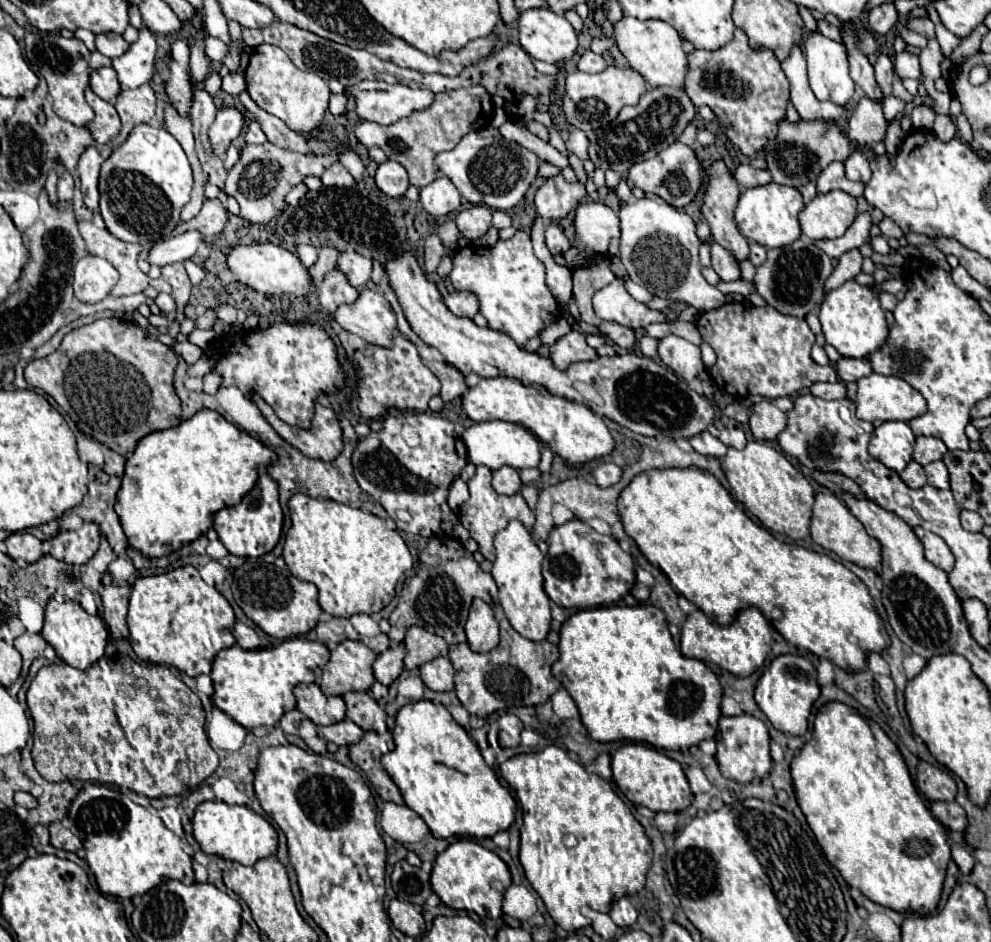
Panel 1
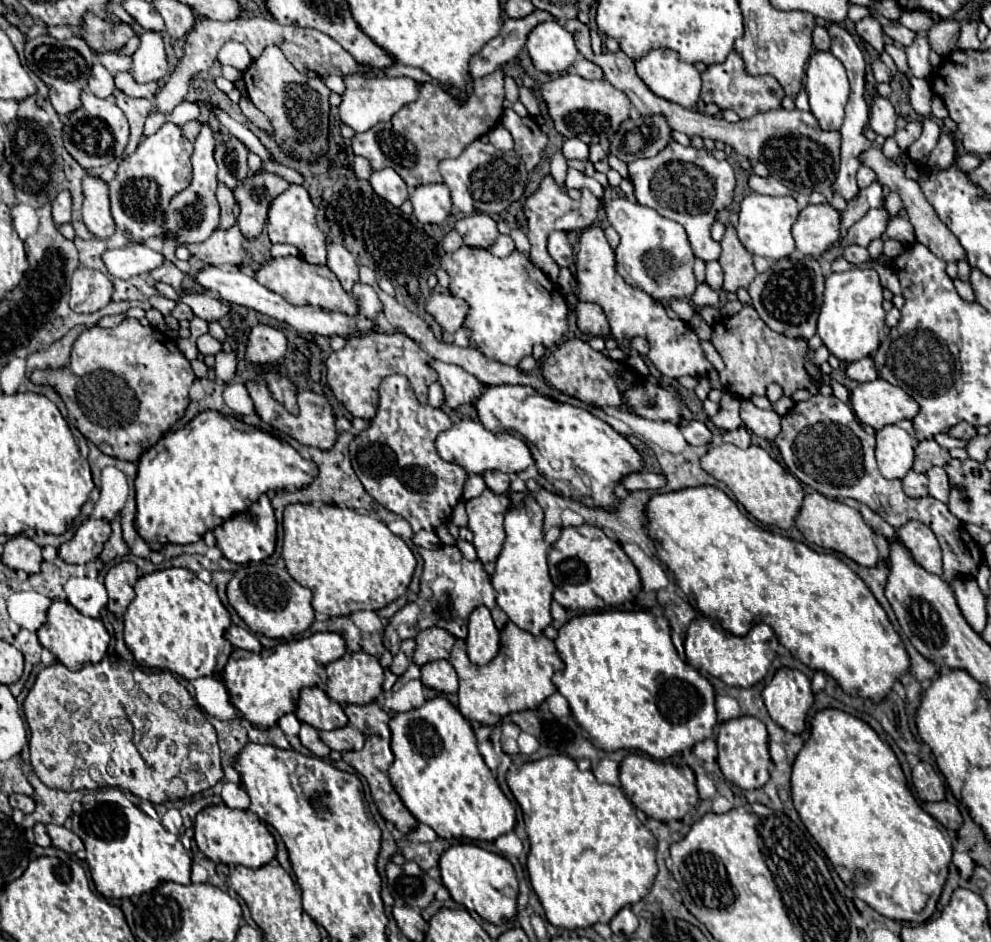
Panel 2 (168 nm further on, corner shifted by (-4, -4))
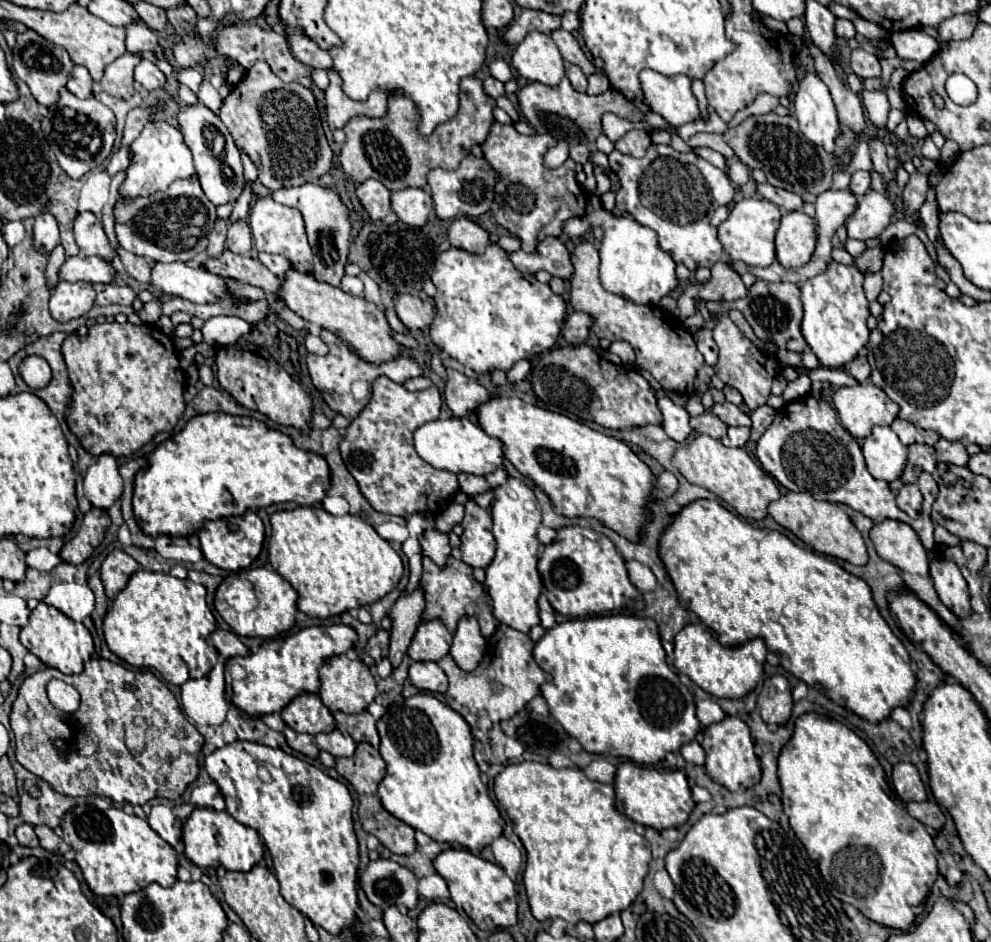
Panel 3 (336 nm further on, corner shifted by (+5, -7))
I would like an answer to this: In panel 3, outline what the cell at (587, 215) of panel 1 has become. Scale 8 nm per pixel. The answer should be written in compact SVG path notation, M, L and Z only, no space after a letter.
M582 241L576 245L574 253L572 253L572 265L574 265L574 273L572 273L572 279L570 279L570 303L576 311L584 311L588 315L594 317L594 325L592 325L592 331L602 339L606 337L608 341L616 341L616 339L622 339L622 341L628 341L632 345L632 349L636 351L636 363L646 369L664 389L670 389L674 393L680 393L680 395L686 395L690 397L694 393L694 381L696 381L696 373L698 369L704 365L704 357L702 353L696 349L696 343L694 343L694 337L690 335L690 331L684 327L682 321L678 321L672 313L660 309L660 307L650 307L650 305L634 305L632 301L624 299L624 297L618 297L614 293L608 293L602 285L600 285L600 279L598 279L598 249L594 243L588 243L588 241Z

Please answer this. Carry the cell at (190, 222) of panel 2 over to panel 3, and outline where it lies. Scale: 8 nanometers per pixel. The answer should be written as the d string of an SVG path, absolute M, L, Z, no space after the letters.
M194 175L188 179L178 179L168 187L168 191L150 197L120 199L116 203L114 215L116 237L126 251L152 261L172 263L190 261L206 251L208 235L216 221L216 205L210 205L208 197L202 193L198 175Z

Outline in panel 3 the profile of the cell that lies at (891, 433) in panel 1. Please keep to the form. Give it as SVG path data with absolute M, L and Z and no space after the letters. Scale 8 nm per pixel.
M874 427L872 435L862 443L862 453L874 479L892 483L904 471L906 447L890 427Z

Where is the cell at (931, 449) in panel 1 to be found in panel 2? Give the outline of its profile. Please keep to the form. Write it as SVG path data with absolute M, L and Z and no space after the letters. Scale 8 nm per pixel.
M921 440L915 446L915 472L927 472L931 466L945 466L943 448L935 440Z

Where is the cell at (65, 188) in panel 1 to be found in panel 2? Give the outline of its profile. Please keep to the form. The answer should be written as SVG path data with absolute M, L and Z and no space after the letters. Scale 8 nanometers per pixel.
M63 190L63 192L57 194L57 198L53 200L51 208L53 208L51 214L53 214L55 228L59 228L61 224L71 222L71 196L67 194L67 190Z

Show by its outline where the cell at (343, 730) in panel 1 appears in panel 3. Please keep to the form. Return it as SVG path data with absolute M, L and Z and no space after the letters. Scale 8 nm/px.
M334 729L330 733L320 733L314 737L314 743L320 751L326 751L334 757L350 757L356 749L356 743L350 735Z

